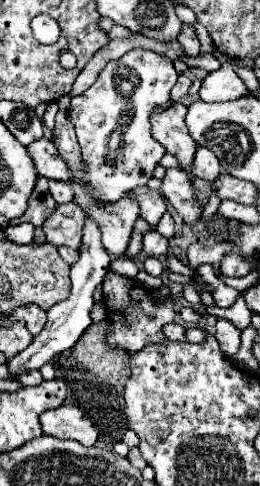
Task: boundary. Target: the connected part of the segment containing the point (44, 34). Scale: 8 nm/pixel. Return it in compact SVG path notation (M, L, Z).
M36 16L32 20L32 32L34 38L38 38L44 44L52 44L60 36L60 26L50 16Z

